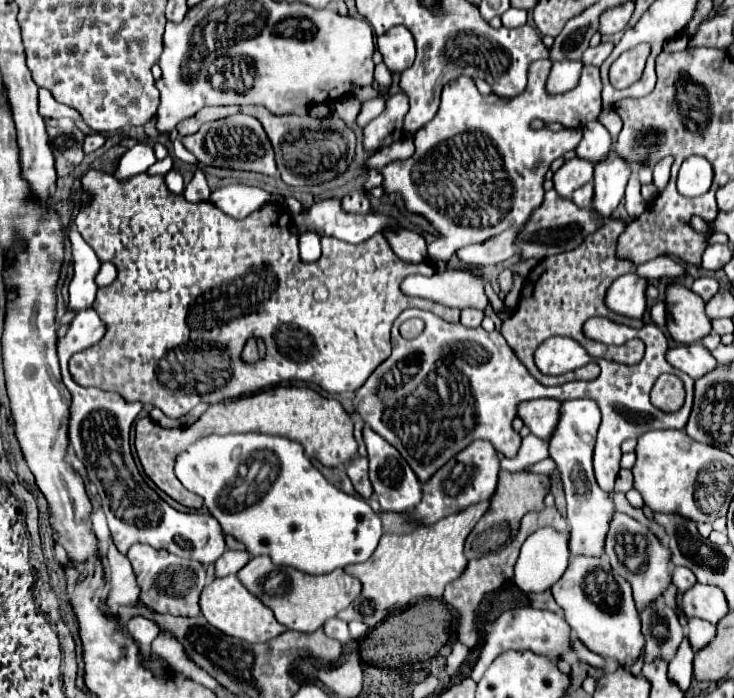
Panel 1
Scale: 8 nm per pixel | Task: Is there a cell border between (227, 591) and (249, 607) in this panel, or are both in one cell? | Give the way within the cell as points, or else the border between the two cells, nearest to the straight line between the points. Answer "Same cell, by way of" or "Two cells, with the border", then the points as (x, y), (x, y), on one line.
Same cell, by way of (239, 597)

